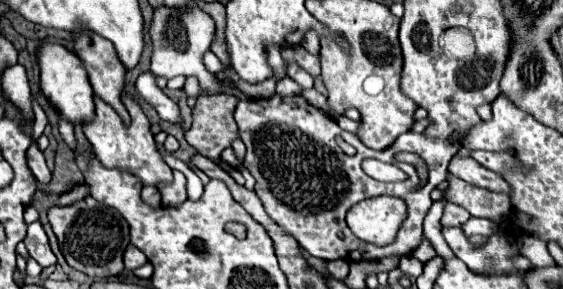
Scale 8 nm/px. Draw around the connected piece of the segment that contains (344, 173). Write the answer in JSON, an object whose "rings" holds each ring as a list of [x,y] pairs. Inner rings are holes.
{"rings":[[[270,96],[260,100],[240,102],[234,114],[240,138],[246,144],[244,166],[254,176],[256,186],[254,192],[262,200],[266,214],[290,236],[298,240],[298,244],[308,250],[316,258],[324,260],[382,260],[386,256],[408,256],[422,242],[422,222],[426,212],[432,206],[430,192],[446,180],[448,162],[456,154],[456,144],[444,144],[438,140],[424,140],[422,134],[406,132],[396,138],[392,146],[386,150],[368,150],[366,144],[352,132],[342,130],[336,120],[332,120],[324,110],[308,104],[302,96]],[[336,136],[342,136],[346,142],[356,146],[356,154],[348,156],[336,144]],[[396,152],[414,152],[428,166],[428,180],[422,184],[418,170],[412,164],[392,162]],[[364,158],[376,158],[382,162],[396,164],[402,172],[408,174],[404,182],[378,182],[372,180],[362,170]],[[374,196],[400,196],[406,200],[407,218],[398,232],[398,238],[390,246],[374,246],[368,242],[360,242],[348,228],[344,216],[350,206],[364,198]]]}

